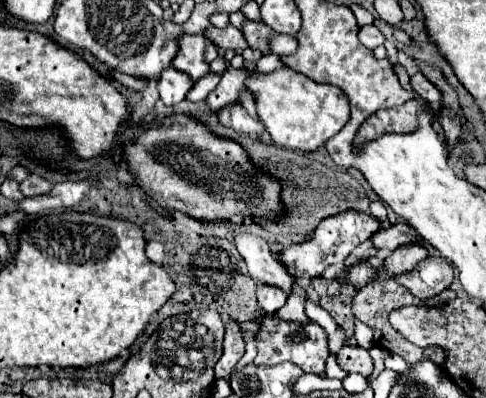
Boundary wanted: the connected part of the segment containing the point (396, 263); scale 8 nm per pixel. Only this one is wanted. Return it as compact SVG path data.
M412 242L412 246L400 246L398 250L392 250L384 258L380 270L388 274L402 274L412 270L426 256L428 256L428 248L424 246L424 242Z

